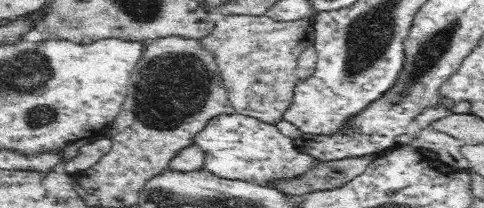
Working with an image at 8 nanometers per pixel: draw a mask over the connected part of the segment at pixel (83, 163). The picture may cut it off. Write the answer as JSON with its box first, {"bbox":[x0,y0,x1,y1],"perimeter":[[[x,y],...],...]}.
{"bbox":[61,124,114,175],"perimeter":[[[110,124],[103,131],[103,134],[106,135],[104,139],[101,138],[80,147],[78,155],[72,161],[68,161],[61,171],[64,171],[66,174],[72,173],[76,175],[78,172],[86,171],[86,169],[93,167],[111,150],[112,131],[114,130],[112,130],[112,124]]]}

